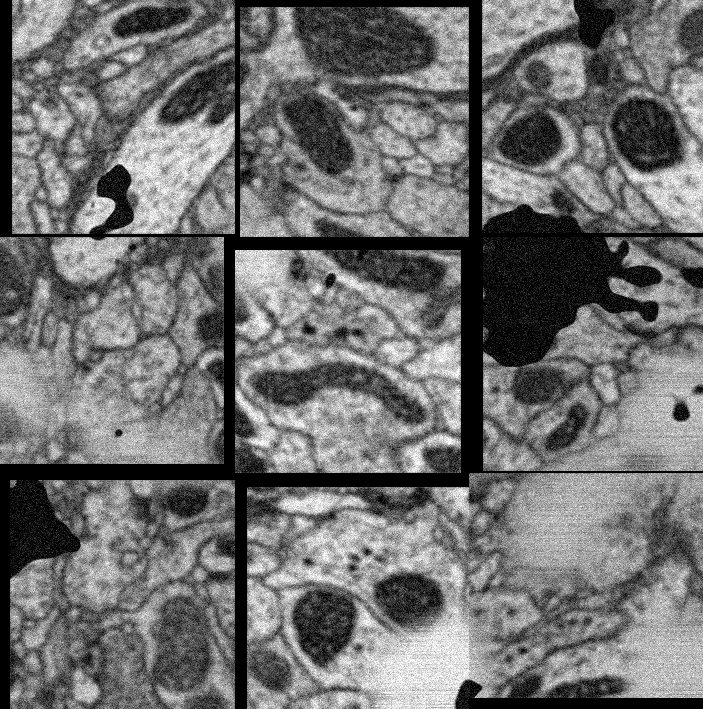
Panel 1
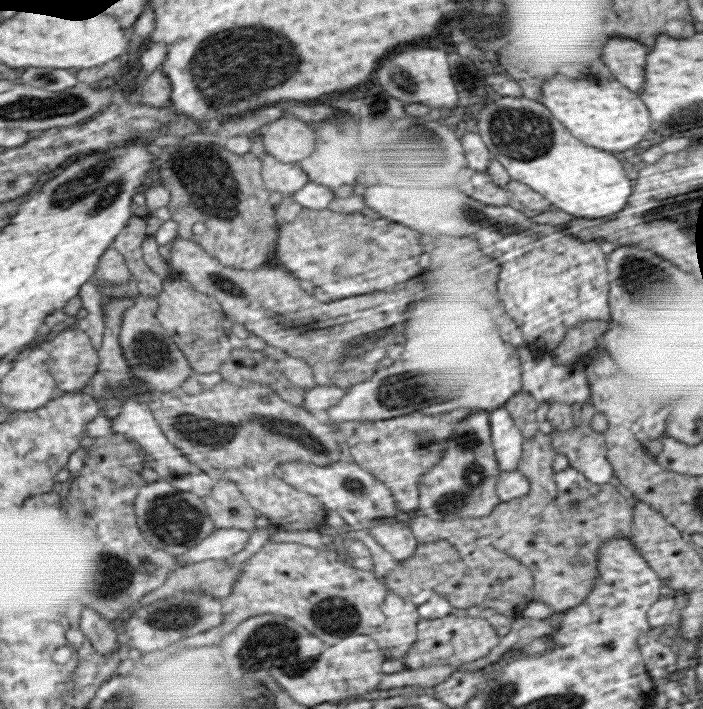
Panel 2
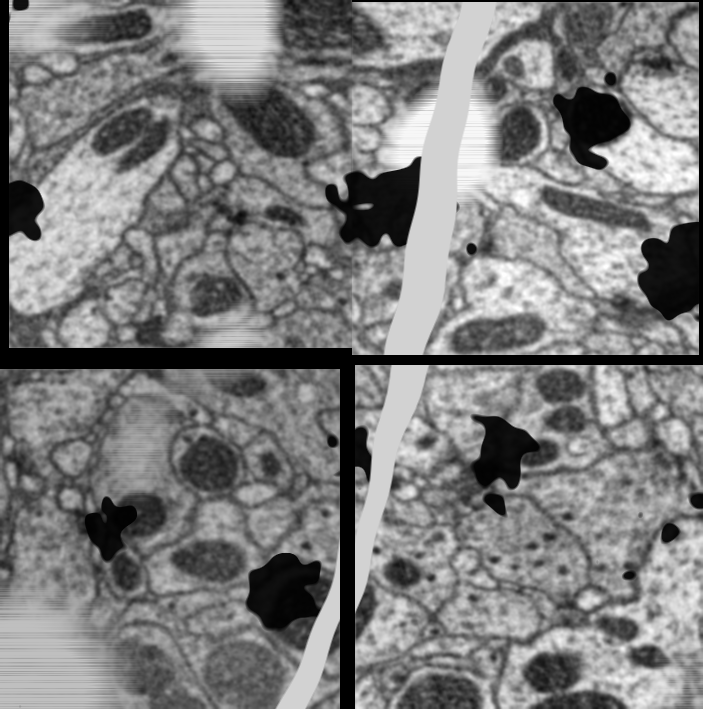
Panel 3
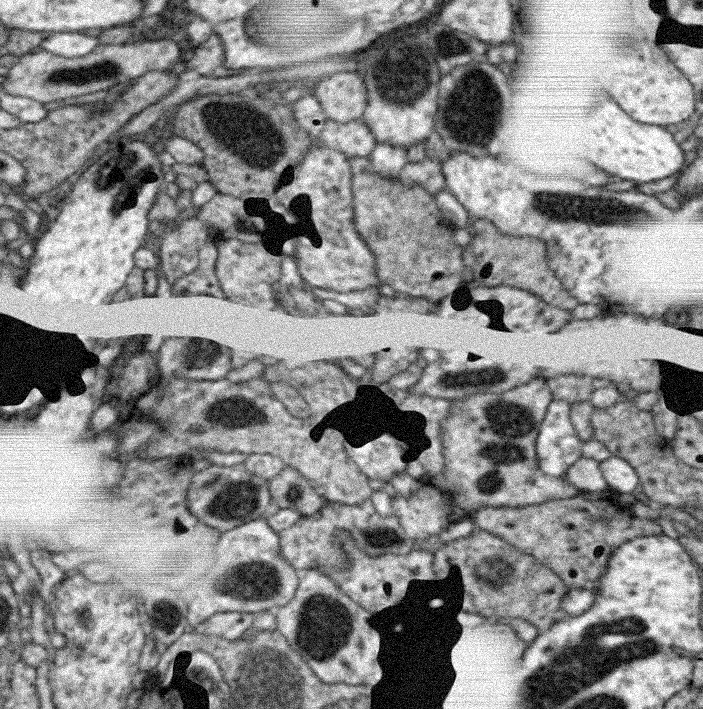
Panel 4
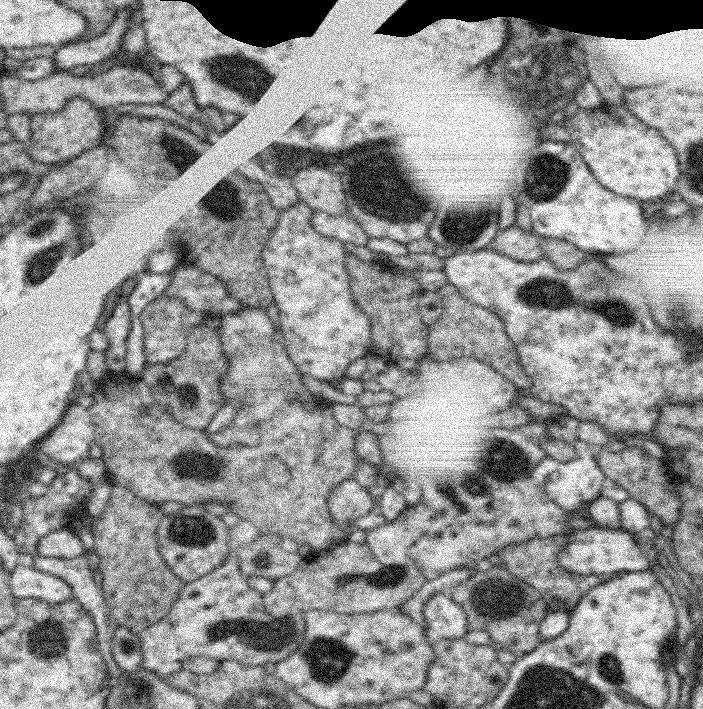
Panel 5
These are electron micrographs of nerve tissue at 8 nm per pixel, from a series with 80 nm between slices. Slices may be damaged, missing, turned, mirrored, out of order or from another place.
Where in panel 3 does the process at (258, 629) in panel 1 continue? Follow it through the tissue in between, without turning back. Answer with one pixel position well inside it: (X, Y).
(214, 621)

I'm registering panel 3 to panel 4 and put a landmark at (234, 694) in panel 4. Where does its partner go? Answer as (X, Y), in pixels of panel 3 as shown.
(196, 681)

